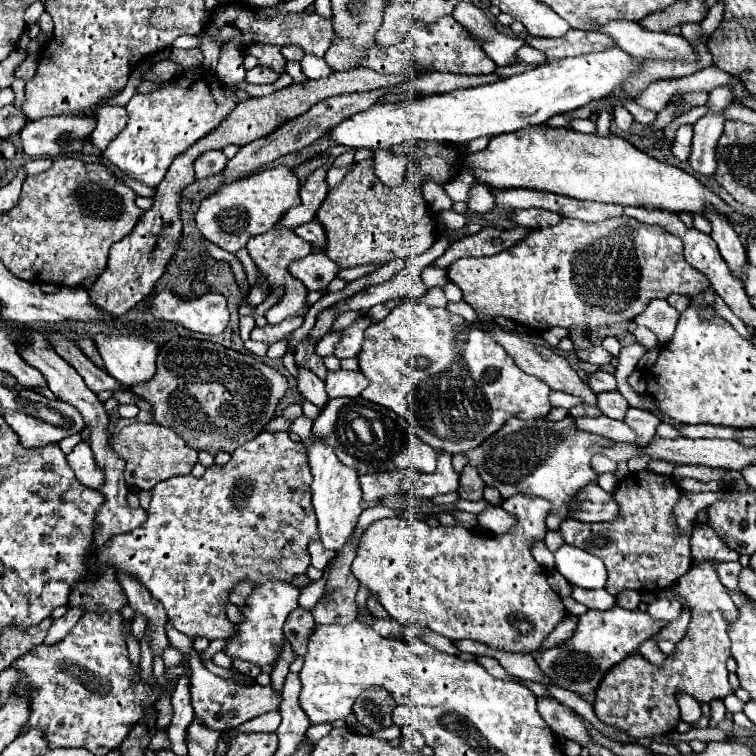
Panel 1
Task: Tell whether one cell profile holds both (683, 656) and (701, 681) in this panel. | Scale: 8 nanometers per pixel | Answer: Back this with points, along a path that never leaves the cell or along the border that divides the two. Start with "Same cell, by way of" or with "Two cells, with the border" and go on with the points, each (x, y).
Same cell, by way of (692, 669)

